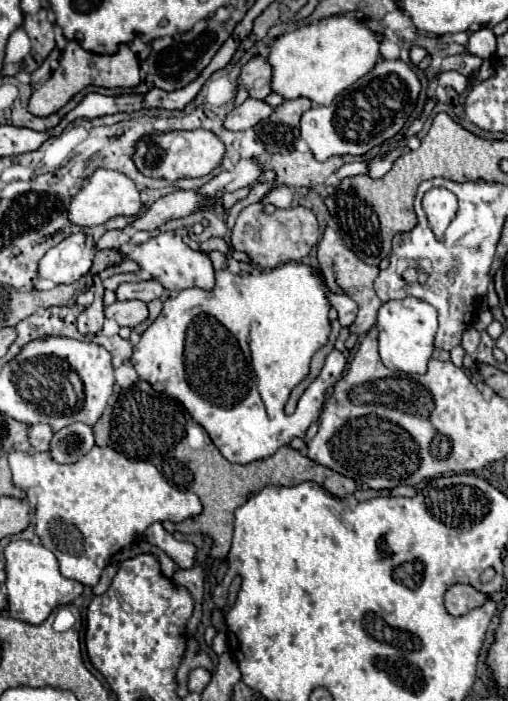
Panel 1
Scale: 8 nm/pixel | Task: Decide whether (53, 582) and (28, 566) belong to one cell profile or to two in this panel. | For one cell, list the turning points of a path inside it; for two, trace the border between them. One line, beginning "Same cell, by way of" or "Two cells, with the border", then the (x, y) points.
Same cell, by way of (41, 575)

